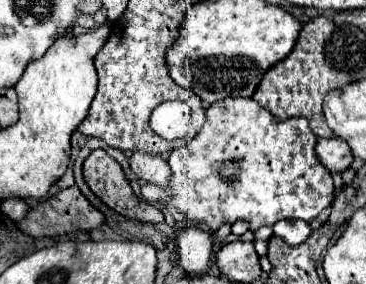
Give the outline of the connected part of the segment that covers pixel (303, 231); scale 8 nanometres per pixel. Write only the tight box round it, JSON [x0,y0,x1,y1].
[273,221,311,247]

